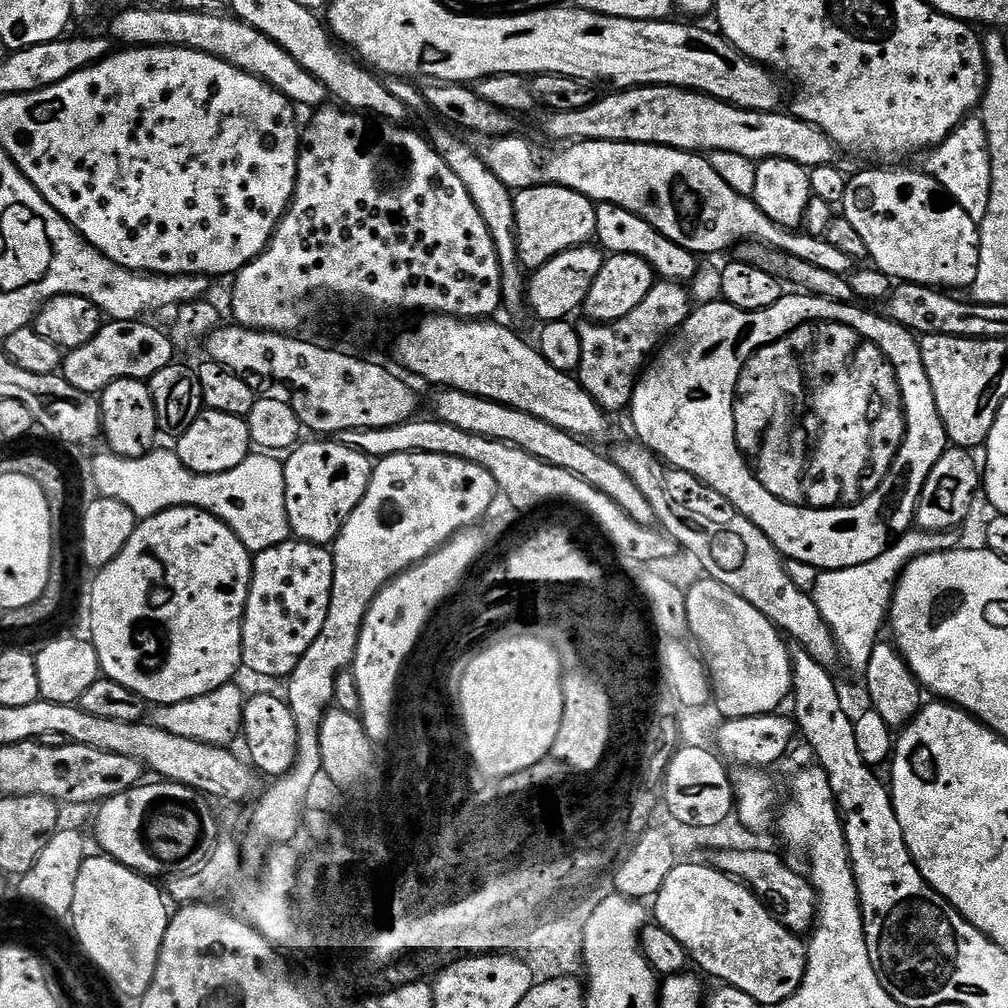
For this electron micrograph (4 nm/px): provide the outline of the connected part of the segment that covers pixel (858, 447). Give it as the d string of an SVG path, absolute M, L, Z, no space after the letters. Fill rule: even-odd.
M785 294L774 306L757 312L738 310L727 302L704 304L701 308L699 305L688 317L687 322L655 353L654 359L637 379L630 405L632 428L636 431L635 439L656 453L665 465L672 467L673 464L674 467L681 468L682 471L689 472L692 476L697 476L702 483L709 484L718 495L725 496L737 508L735 511L739 515L744 516L754 526L758 526L758 530L762 530L762 534L766 534L766 538L770 538L770 542L780 551L781 556L788 560L809 564L817 570L838 570L850 566L862 566L862 562L870 562L874 558L878 558L878 554L885 552L897 534L903 534L913 527L922 486L926 482L930 470L934 470L938 458L942 458L942 454L948 451L950 441L942 426L938 406L934 402L934 390L930 386L930 378L924 369L920 345L913 333L887 315L884 315L885 317L875 316L874 313L867 312L864 308L855 308L855 303L852 302L825 300L822 296L811 294L796 295L800 296ZM804 320L806 320L804 334L806 336L812 334L812 348L816 348L814 364L818 364L818 366L806 366L806 346L800 348L800 392L792 398L790 432L784 436L784 446L782 446L782 456L786 456L792 462L792 468L796 468L794 480L798 480L800 502L794 508L788 508L788 506L780 506L780 502L776 502L770 494L766 494L754 482L754 478L746 472L744 464L740 462L740 458L736 454L736 410L740 410L742 400L744 400L744 392L740 388L740 364L744 362L748 352L752 348L756 348L758 344L764 344L764 342L780 336L782 332L796 328L796 324L800 324Z

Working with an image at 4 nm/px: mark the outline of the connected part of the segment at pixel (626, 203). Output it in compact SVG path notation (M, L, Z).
M521 134L497 136L483 141L478 151L482 162L509 190L536 188L539 184L557 184L563 188L582 194L587 200L602 204L622 206L638 218L650 222L654 230L666 234L670 242L678 242L686 250L695 252L697 257L712 256L715 252L735 249L745 242L765 245L787 256L802 258L810 266L830 270L830 274L844 276L853 271L854 261L842 250L830 246L823 236L811 236L804 230L793 230L778 226L756 205L751 196L743 196L722 180L708 158L695 152L681 152L678 148L665 150L660 144L623 144L622 142L602 142L601 140L578 140L569 143L561 152L547 152L536 144L531 144Z

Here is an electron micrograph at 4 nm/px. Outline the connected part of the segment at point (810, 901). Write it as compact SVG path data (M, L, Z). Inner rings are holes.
M722 849L711 853L710 863L719 872L725 872L727 876L734 876L747 884L771 908L773 916L781 920L789 930L797 934L804 934L804 931L807 933L815 925L818 915L816 889L807 875L799 876L777 856L775 851L760 853L756 850Z

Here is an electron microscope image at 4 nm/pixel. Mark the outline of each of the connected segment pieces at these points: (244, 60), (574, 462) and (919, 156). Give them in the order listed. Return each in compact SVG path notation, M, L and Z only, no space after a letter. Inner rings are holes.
M128 8L125 12L115 13L111 17L112 33L110 36L113 41L119 42L121 40L124 43L121 45L128 48L189 48L190 50L198 50L202 54L210 54L214 58L266 82L274 90L281 92L287 100L292 101L293 105L299 106L301 109L303 109L302 107L312 108L311 110L319 109L329 99L326 86L322 86L322 82L318 82L318 78L314 78L314 74L310 74L310 70L298 66L298 62L294 62L294 58L290 58L290 54L286 54L286 50L282 50L282 46L278 46L278 42L266 38L266 34L262 34L262 30L254 30L254 26L236 19L231 14L220 15L219 11L191 12L190 10Z
M446 388L437 393L432 400L431 412L435 419L446 422L450 426L458 426L458 430L470 430L470 434L513 444L516 448L526 450L526 454L534 454L534 458L542 462L550 462L550 466L570 470L570 474L578 474L582 482L590 482L590 486L606 494L606 498L614 498L614 502L618 502L618 506L622 506L622 510L626 510L626 514L630 514L630 518L634 518L639 524L649 526L656 524L654 510L650 502L646 502L642 490L634 486L633 480L614 463L611 455L604 453L603 456L596 449L599 447L585 442L581 437L571 436L558 426L550 426L550 422L542 418L534 418L534 414L529 412L523 412L474 394L466 394L458 391L457 388Z
M979 115L968 116L956 127L942 143L933 148L926 148L915 153L912 158L917 171L934 177L943 186L952 201L977 224L986 216L990 202L990 154L986 143L985 127L982 126Z

